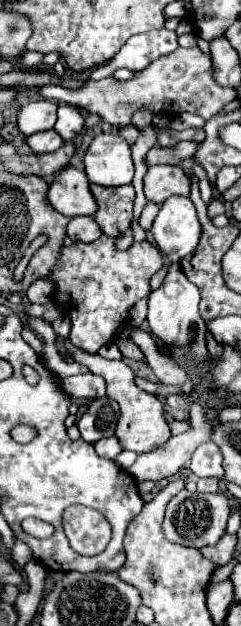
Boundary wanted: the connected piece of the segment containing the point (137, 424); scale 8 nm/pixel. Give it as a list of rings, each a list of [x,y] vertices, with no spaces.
[[[65,339],[63,343],[65,351],[69,357],[73,357],[73,360],[85,367],[91,369],[91,373],[95,375],[101,375],[105,381],[107,381],[107,397],[115,399],[121,407],[121,417],[119,417],[119,423],[117,423],[117,439],[121,443],[123,449],[129,449],[129,451],[135,451],[137,455],[141,453],[149,453],[161,445],[165,445],[171,437],[171,431],[169,431],[169,425],[167,425],[167,419],[165,419],[165,409],[163,409],[163,403],[155,397],[155,395],[149,395],[141,389],[135,387],[135,373],[131,371],[129,365],[125,365],[123,361],[111,361],[111,359],[103,359],[101,355],[93,355],[93,353],[87,353],[83,349],[77,349],[73,343],[69,343]]]

